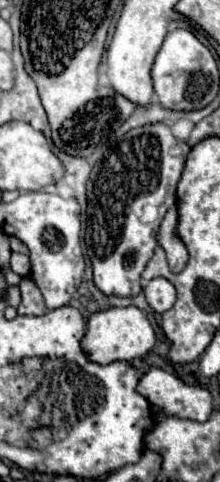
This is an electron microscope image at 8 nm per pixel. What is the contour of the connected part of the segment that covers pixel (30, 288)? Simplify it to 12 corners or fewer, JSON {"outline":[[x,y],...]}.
{"outline":[[21,278],[19,314],[41,316],[47,312],[37,284]]}

